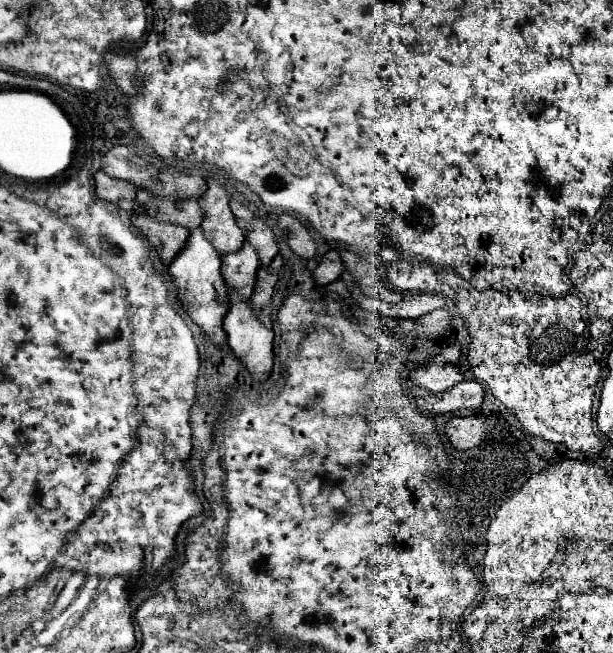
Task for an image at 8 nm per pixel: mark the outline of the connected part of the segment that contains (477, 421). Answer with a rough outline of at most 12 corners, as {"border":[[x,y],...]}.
{"border":[[454,417],[446,435],[458,449],[478,447],[486,437],[480,417]]}

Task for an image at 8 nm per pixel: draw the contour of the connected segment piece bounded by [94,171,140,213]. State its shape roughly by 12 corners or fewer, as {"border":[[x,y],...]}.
{"border":[[94,175],[100,199],[112,201],[128,213],[140,209],[134,183]]}

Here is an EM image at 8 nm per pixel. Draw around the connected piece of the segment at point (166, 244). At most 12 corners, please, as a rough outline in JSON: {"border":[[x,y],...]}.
{"border":[[148,213],[132,215],[134,227],[154,245],[168,265],[188,229],[156,221]]}

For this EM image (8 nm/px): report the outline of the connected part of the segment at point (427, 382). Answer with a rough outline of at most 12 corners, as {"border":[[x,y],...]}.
{"border":[[460,343],[410,373],[412,381],[442,393],[464,381]]}

